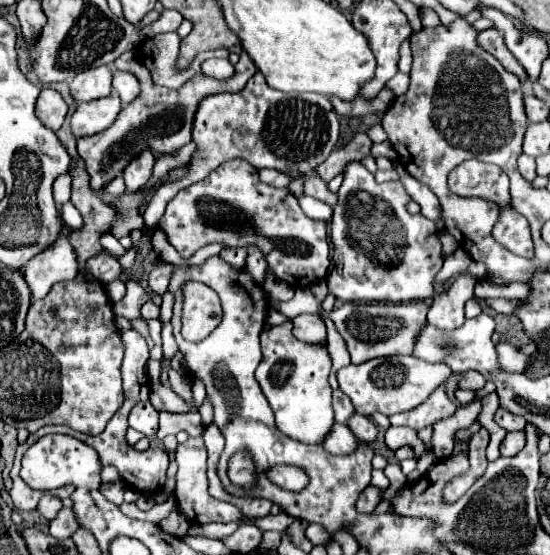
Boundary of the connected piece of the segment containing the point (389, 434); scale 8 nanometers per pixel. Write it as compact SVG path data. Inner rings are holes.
M389 428L389 430L385 432L385 444L387 444L387 448L393 450L393 452L395 452L397 448L409 444L409 446L413 446L415 456L423 454L423 450L425 450L425 444L417 438L417 432L411 432L411 428Z

